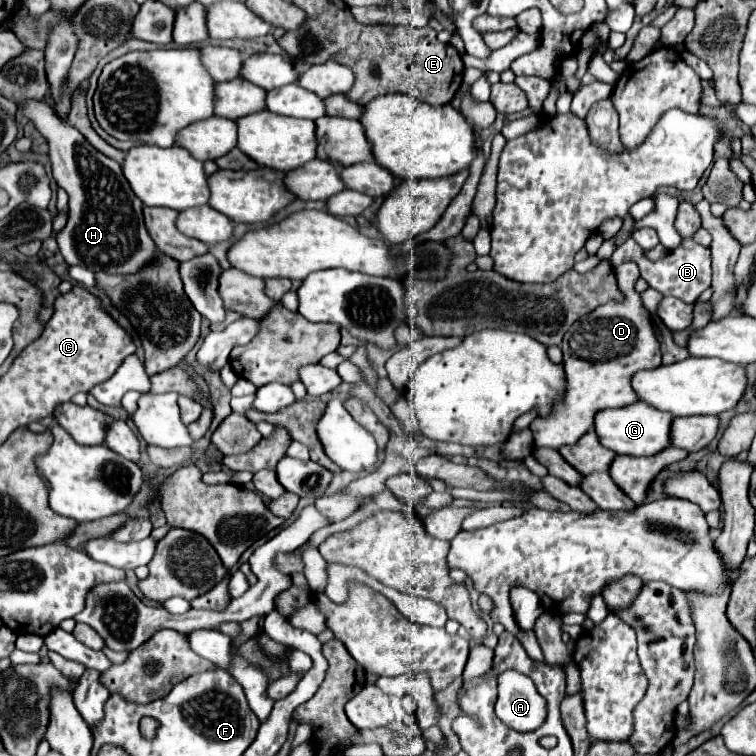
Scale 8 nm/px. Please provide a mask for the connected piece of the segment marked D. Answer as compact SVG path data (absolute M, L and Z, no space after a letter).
M633 262L617 266L617 280L625 292L625 302L603 304L591 314L573 322L561 342L563 366L569 382L565 400L553 412L553 418L535 418L529 426L535 444L559 450L561 446L573 446L583 434L593 430L595 414L605 408L631 406L639 402L633 392L631 378L639 370L653 370L661 366L661 346L655 338L649 310L641 302L641 294L635 290L639 270Z

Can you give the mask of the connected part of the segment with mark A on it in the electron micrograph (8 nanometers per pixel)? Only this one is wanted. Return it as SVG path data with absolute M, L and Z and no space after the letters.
M507 670L499 678L495 714L503 724L517 732L533 732L547 718L547 702L525 674Z

